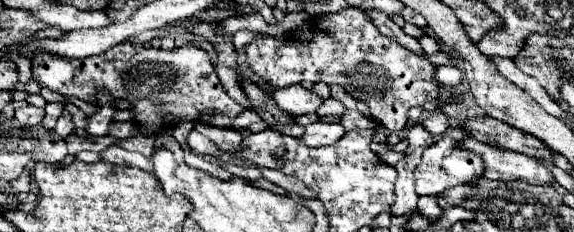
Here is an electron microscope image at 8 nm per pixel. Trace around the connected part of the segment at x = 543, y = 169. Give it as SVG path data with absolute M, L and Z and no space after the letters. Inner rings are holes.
M472 137L462 139L462 149L478 153L486 161L486 179L492 181L526 181L532 185L550 185L554 183L554 175L548 171L548 167L534 157L528 157L524 153L508 151L502 147L484 145Z

